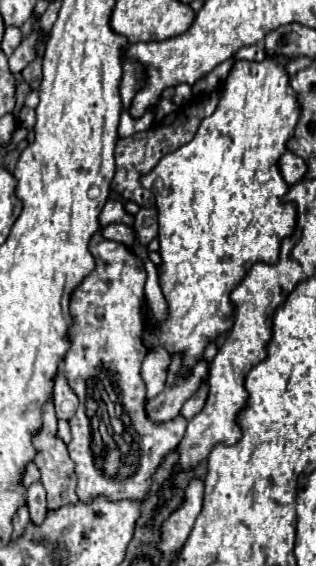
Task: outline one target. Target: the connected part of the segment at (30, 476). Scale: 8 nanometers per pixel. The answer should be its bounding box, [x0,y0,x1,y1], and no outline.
[22,462,40,486]

